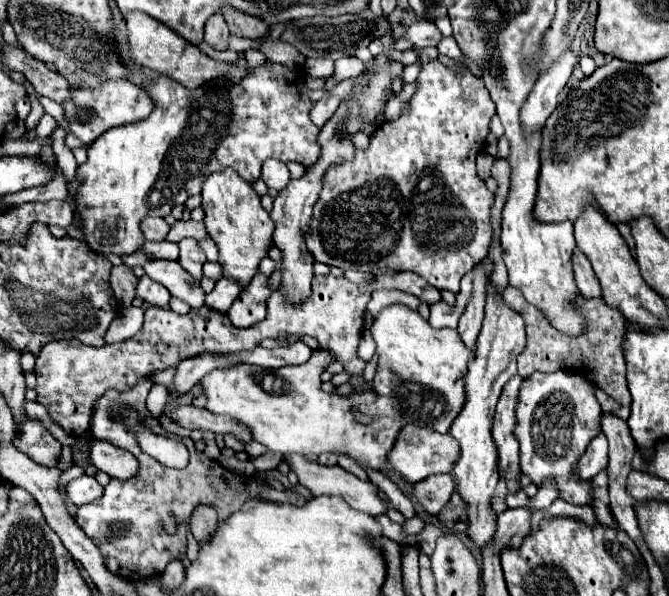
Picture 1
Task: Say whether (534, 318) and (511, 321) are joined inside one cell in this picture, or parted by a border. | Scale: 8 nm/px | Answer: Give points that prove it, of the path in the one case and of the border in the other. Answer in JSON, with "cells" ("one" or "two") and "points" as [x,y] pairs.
{"cells":"two","points":[[503,293],[504,301],[514,311],[518,311],[522,315],[525,323],[527,343],[526,348],[517,358],[517,374]]}

